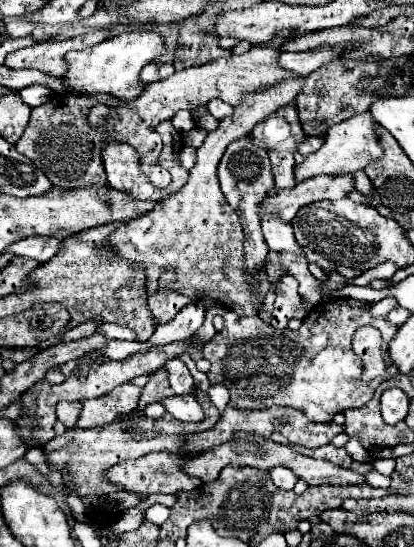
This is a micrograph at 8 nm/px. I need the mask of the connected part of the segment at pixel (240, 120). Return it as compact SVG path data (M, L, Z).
M287 78L259 92L247 92L241 104L233 108L233 114L221 120L217 130L207 132L205 142L197 148L197 162L189 170L185 188L159 200L151 212L135 218L127 226L121 226L109 238L111 246L121 256L137 260L147 268L147 294L157 292L159 272L163 272L165 266L171 266L177 270L177 282L173 284L177 292L193 296L195 300L215 300L241 316L257 314L257 308L269 290L269 282L265 278L267 272L263 268L255 274L245 270L243 226L239 214L227 204L219 188L217 166L229 142L237 140L237 136L249 134L251 128L269 112L289 104L301 92L303 84L305 78Z

